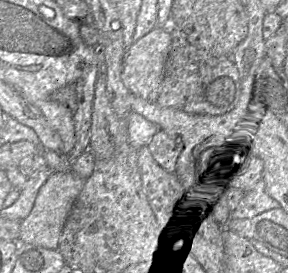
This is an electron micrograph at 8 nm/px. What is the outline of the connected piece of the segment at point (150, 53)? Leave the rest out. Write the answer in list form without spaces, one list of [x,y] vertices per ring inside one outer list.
[[[155,28],[126,52],[121,79],[130,93],[149,102],[160,94],[165,62],[171,46],[171,35]]]

